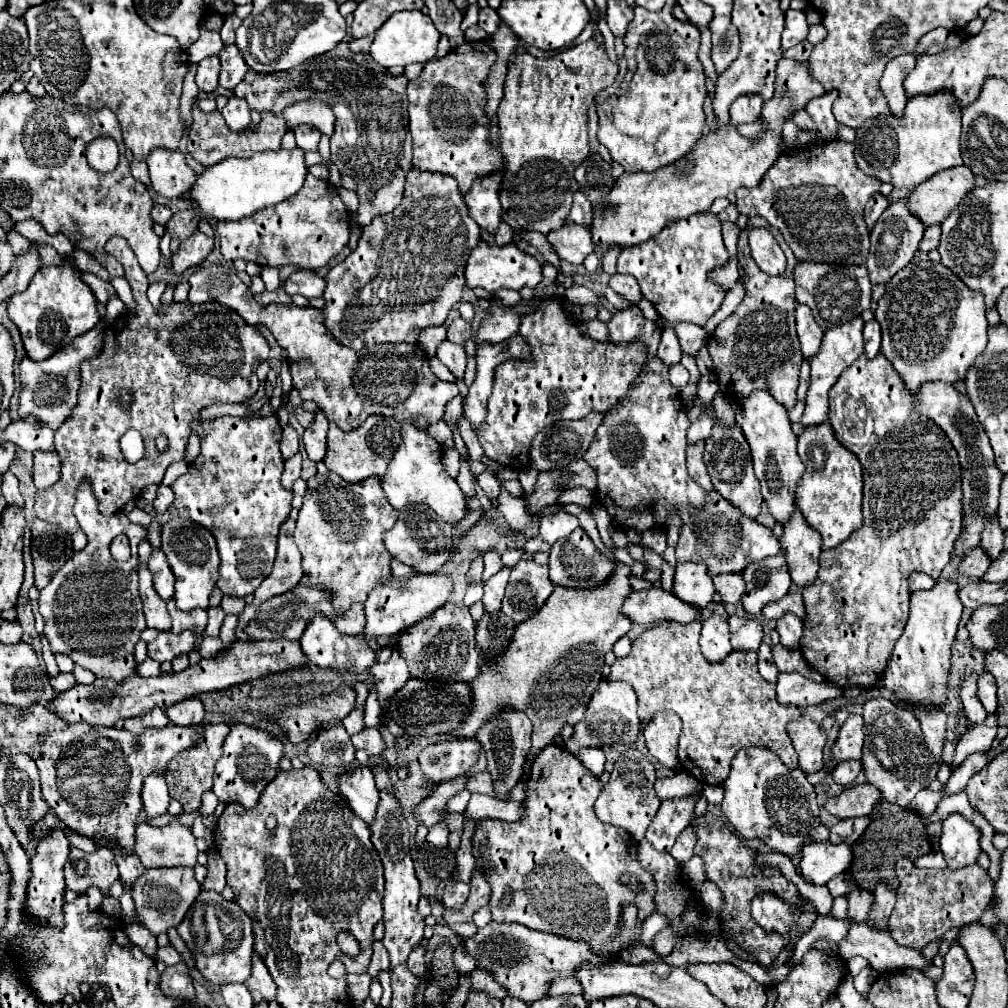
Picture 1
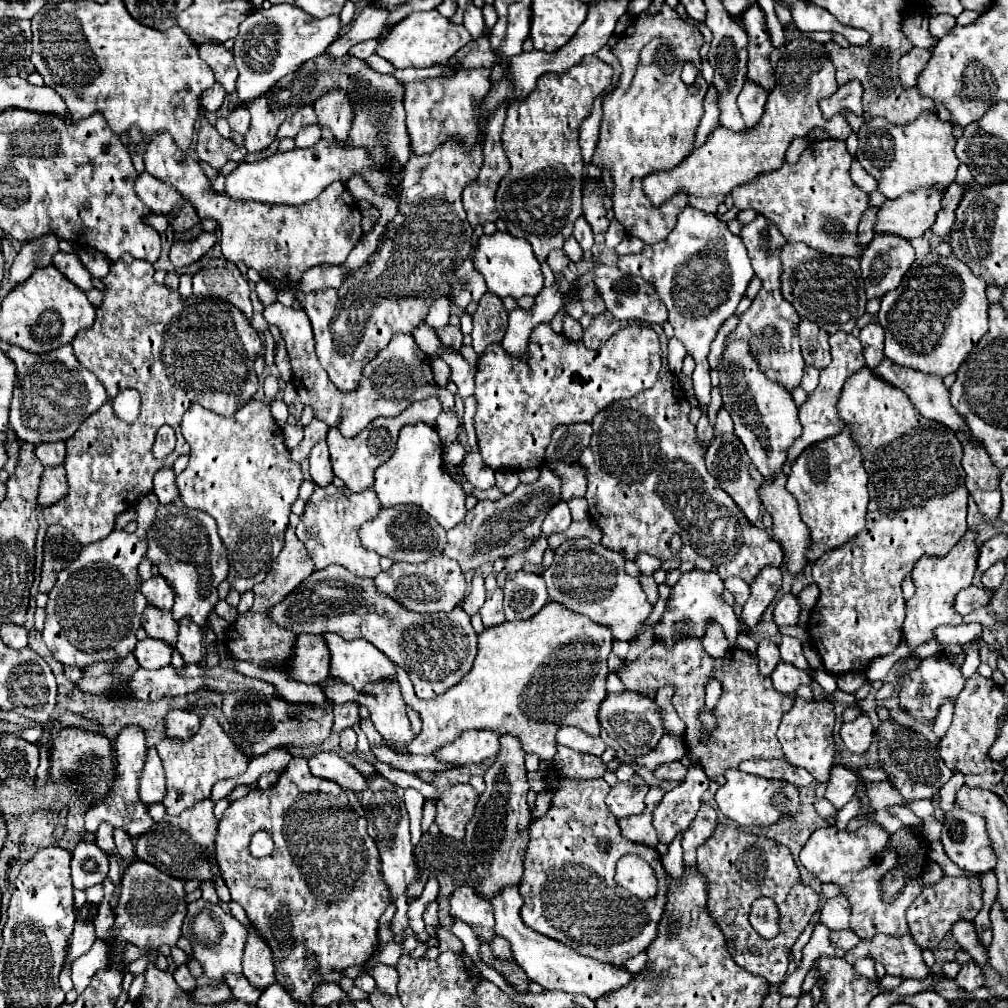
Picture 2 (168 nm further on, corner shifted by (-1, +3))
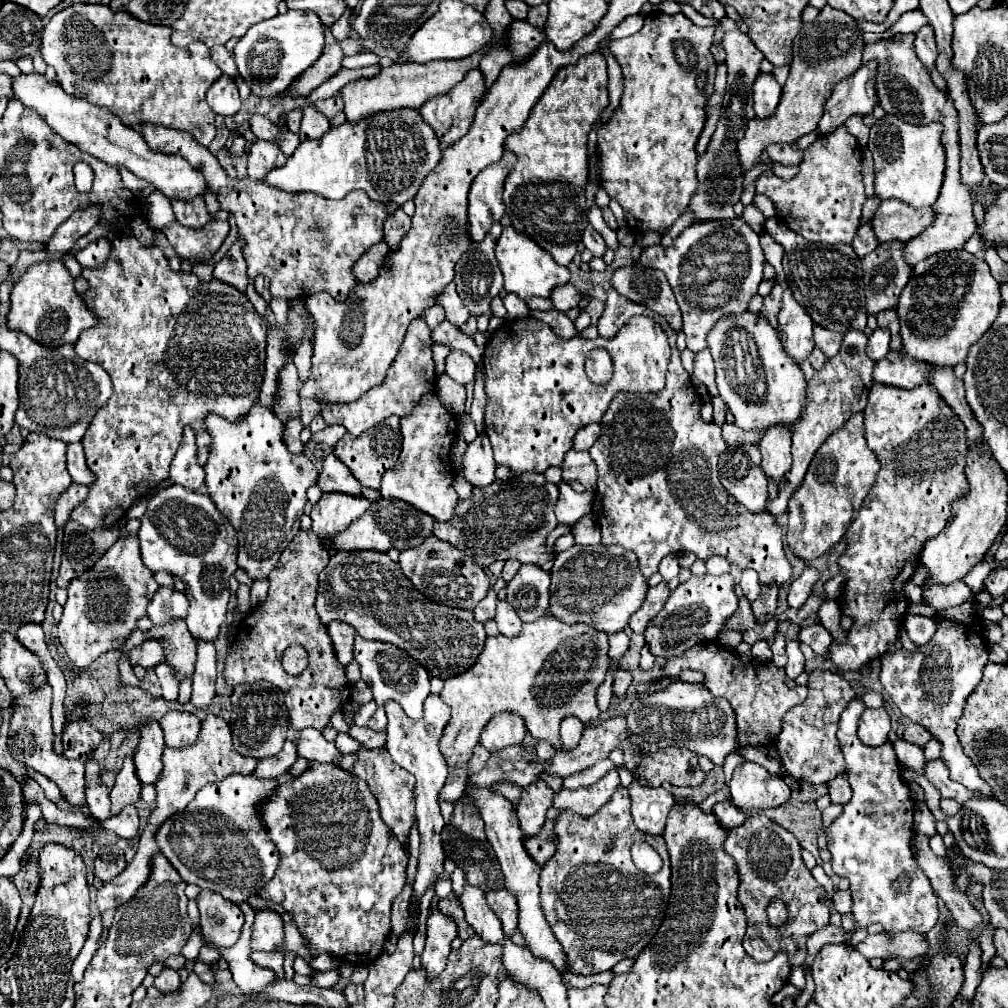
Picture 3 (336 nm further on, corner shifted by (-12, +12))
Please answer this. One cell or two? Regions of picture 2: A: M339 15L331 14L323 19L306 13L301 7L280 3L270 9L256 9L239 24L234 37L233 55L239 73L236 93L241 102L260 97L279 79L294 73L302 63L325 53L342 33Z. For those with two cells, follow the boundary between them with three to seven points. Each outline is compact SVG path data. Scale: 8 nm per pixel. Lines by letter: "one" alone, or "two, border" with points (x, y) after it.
A: one

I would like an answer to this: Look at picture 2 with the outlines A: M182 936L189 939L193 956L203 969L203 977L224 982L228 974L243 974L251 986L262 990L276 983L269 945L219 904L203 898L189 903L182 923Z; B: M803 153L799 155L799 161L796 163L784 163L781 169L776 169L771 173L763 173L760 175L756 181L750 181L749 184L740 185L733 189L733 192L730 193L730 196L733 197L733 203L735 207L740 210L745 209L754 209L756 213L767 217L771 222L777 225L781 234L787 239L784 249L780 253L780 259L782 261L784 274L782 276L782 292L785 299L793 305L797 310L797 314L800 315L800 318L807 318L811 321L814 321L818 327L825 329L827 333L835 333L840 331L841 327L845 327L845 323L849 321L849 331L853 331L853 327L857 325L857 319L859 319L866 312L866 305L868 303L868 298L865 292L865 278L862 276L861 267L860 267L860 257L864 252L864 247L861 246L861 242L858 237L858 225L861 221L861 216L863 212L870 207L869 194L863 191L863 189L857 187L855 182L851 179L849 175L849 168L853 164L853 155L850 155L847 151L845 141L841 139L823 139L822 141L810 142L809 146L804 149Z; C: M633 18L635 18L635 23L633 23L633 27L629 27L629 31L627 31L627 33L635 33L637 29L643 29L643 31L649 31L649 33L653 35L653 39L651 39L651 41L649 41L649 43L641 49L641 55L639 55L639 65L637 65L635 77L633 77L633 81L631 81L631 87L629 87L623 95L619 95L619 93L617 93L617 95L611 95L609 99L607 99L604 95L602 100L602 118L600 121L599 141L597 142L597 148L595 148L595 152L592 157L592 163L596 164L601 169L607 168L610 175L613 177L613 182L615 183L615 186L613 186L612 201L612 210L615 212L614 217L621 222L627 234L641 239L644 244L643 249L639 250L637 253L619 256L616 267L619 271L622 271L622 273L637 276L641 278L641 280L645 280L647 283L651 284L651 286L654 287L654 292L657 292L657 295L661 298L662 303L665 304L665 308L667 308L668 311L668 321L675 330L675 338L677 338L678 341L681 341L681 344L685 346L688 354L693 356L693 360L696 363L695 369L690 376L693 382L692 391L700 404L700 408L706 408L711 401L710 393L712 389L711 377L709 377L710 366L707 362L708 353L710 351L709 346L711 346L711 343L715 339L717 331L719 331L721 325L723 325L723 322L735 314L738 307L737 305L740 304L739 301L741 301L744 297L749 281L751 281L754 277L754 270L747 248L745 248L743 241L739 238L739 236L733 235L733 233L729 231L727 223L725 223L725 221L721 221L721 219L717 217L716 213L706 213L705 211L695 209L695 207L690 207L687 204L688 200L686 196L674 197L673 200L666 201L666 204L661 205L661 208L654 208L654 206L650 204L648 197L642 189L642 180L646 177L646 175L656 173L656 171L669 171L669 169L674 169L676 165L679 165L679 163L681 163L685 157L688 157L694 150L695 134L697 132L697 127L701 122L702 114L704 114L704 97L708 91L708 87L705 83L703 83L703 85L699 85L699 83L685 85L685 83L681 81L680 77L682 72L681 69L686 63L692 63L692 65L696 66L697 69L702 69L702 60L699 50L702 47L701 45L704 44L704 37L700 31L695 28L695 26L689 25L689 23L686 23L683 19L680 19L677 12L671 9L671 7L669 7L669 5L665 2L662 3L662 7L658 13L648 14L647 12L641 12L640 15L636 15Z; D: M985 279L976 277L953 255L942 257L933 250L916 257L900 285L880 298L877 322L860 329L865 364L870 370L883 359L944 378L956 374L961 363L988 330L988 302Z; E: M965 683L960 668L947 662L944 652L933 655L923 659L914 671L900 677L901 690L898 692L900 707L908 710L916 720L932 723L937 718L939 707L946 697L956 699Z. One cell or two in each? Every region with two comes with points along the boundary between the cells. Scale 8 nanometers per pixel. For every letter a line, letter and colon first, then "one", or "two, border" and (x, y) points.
A: two, border (251, 931), (246, 936), (244, 942), (241, 959), (242, 973)
B: two, border (788, 242), (799, 241), (819, 252), (854, 256), (859, 259)
C: two, border (687, 204), (677, 214), (675, 224), (664, 238), (644, 244)
D: two, border (877, 321), (883, 330), (883, 353), (886, 357)
E: one

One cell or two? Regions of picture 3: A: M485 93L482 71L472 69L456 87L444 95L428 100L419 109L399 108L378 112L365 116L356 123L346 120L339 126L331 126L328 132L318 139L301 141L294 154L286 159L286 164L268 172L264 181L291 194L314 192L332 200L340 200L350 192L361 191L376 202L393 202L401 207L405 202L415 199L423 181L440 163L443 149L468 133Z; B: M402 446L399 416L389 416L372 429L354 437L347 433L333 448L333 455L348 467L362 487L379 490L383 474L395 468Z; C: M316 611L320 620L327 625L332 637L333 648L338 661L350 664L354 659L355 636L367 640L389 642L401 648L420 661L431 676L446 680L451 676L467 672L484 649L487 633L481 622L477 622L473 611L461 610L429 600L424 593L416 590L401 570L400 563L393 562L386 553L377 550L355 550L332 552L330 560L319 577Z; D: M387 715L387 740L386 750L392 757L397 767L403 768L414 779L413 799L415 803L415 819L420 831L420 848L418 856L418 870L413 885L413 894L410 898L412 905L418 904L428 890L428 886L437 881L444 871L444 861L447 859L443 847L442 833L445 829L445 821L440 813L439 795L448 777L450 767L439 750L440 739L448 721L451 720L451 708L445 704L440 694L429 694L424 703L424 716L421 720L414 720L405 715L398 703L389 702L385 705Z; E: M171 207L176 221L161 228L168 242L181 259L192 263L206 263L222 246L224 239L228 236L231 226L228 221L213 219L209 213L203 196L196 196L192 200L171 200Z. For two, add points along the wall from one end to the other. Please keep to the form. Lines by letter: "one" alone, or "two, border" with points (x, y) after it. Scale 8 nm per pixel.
A: two, border (419, 109), (420, 115), (444, 147)
B: one
C: two, border (326, 624), (332, 620), (344, 621), (349, 623), (357, 634)
D: one
E: two, border (212, 219), (199, 227), (187, 227), (176, 221)

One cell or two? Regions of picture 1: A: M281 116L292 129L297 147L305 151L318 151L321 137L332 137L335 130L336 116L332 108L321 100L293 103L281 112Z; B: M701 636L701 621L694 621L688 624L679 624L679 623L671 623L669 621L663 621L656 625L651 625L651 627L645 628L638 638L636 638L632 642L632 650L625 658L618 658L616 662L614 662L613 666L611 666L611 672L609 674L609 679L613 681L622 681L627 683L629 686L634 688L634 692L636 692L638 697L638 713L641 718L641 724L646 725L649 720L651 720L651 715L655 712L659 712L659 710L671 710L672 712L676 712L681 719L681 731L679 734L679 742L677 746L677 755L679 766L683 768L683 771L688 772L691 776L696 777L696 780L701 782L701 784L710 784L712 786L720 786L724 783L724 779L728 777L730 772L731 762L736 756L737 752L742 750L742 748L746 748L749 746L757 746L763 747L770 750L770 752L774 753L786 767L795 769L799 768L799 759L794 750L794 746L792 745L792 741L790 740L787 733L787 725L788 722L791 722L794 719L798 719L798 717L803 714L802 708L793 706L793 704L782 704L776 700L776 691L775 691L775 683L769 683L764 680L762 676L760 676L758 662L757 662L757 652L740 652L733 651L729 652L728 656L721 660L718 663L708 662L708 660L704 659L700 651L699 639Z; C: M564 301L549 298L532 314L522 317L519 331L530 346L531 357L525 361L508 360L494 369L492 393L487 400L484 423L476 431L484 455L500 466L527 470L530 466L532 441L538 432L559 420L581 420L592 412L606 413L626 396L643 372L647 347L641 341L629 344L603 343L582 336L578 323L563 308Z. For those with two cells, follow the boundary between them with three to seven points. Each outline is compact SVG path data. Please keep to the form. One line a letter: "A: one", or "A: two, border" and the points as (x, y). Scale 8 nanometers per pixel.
A: two, border (292, 129), (296, 125), (305, 123), (313, 126), (323, 134)
B: one
C: one

